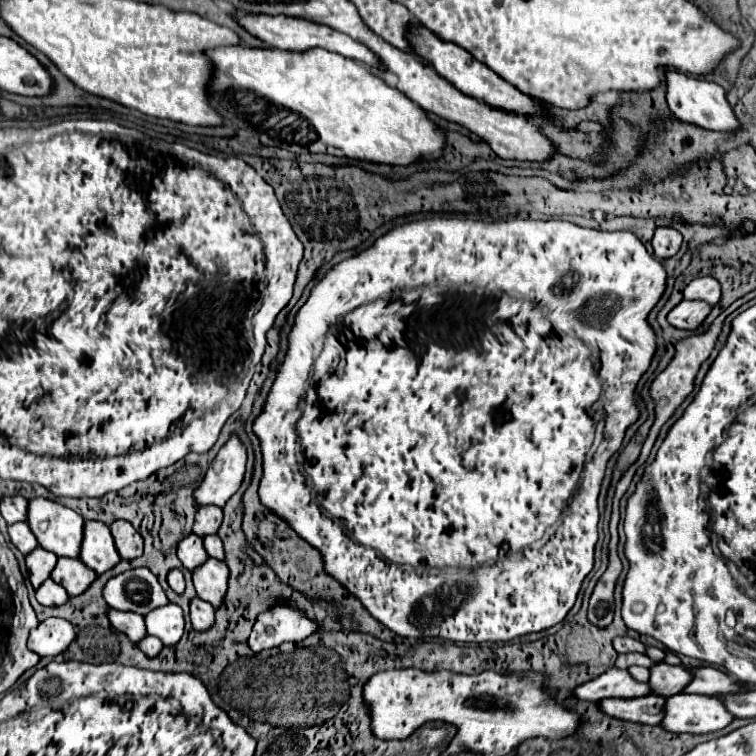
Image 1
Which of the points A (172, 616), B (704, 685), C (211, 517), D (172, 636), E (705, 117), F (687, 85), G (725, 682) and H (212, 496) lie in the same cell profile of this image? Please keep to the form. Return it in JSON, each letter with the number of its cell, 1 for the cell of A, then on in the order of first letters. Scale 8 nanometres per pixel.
{"A":1,"B":2,"C":3,"D":1,"E":4,"F":4,"G":2,"H":5}

